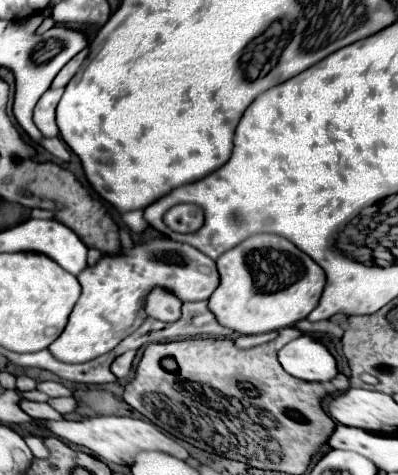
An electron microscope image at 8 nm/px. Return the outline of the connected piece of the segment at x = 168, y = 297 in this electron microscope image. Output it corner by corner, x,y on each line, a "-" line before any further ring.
157,288
151,290
145,298
145,310
151,318
161,318
165,322
173,322
173,320
179,320
181,316
181,300
171,294
171,290
163,290
163,288

